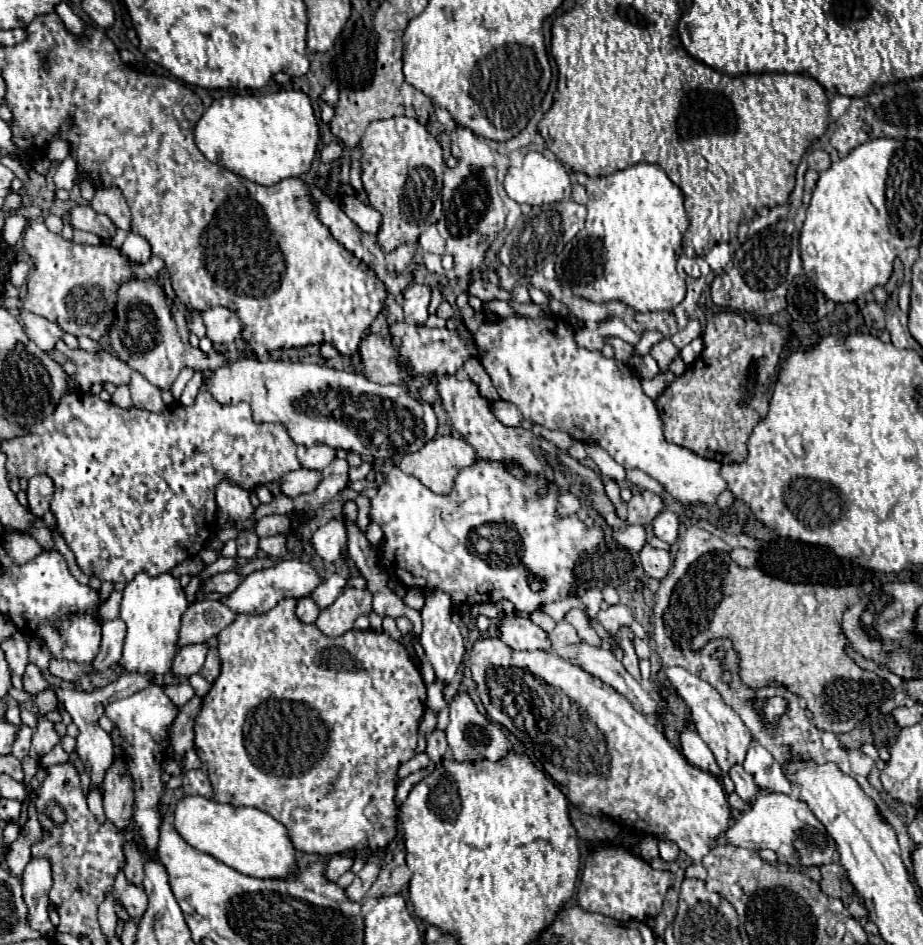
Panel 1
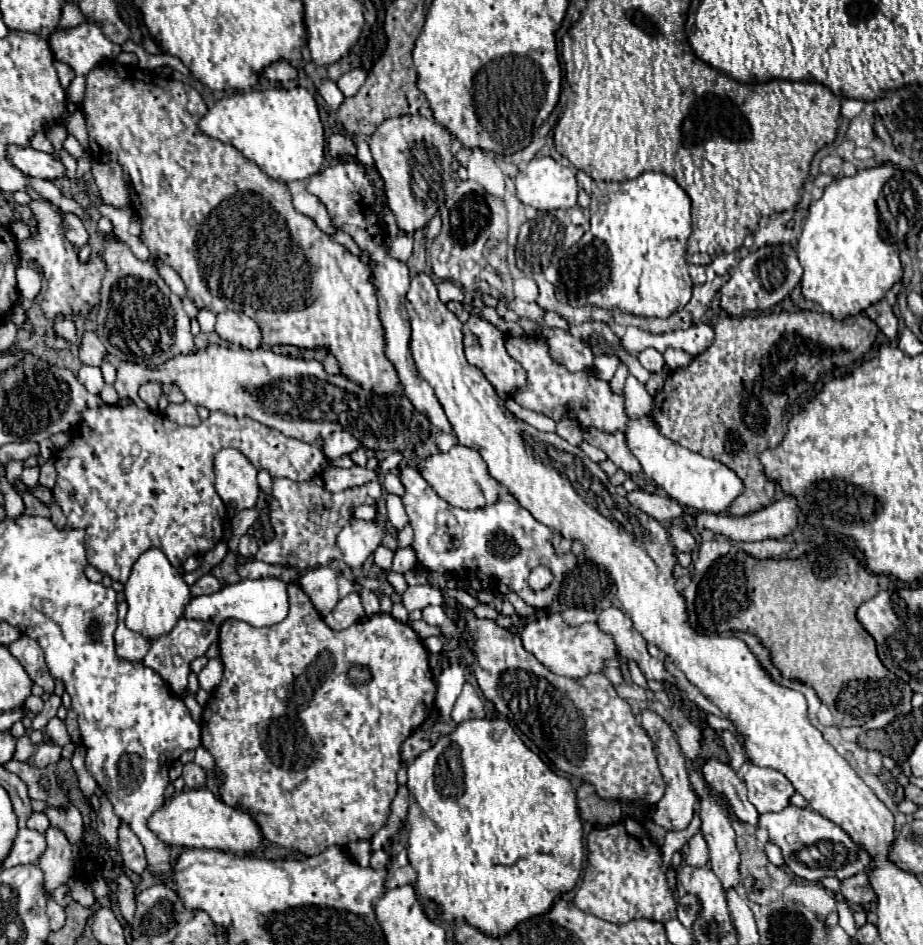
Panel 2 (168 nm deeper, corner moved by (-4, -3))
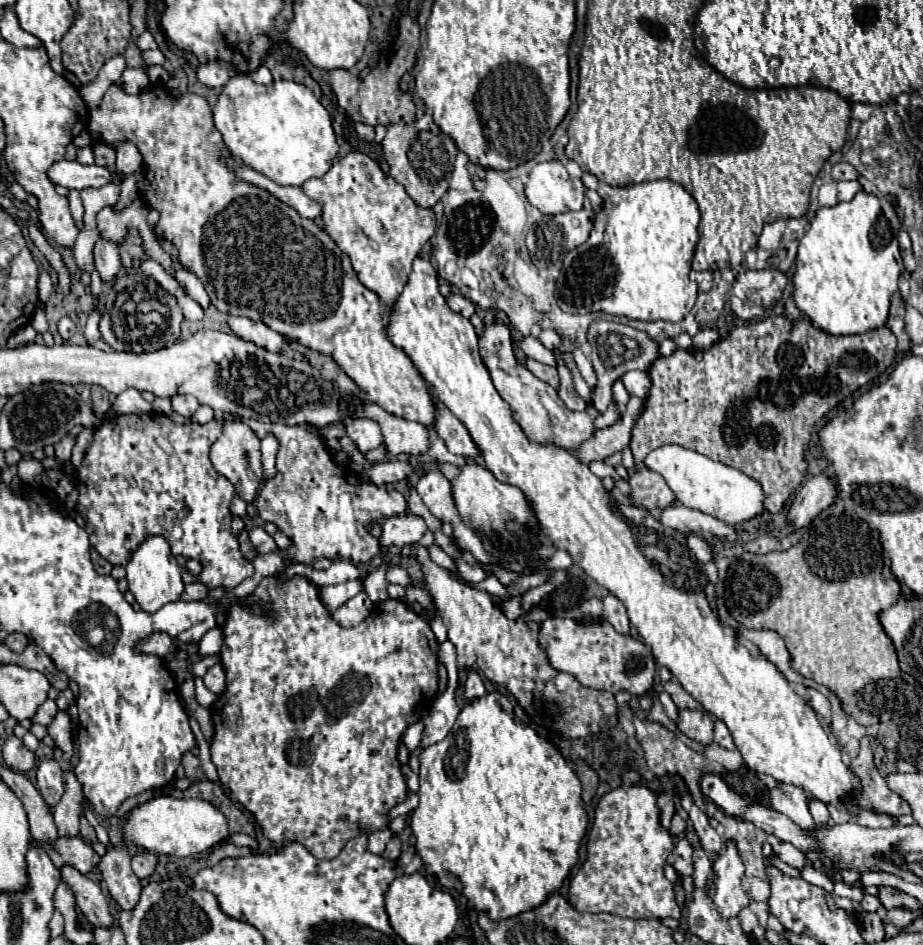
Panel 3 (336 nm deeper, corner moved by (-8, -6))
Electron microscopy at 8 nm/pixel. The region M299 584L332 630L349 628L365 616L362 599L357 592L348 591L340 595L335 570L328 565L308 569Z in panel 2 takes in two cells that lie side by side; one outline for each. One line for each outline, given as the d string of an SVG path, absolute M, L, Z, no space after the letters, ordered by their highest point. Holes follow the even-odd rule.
M328 565L308 569L299 581L320 616L329 616L342 597L338 591L335 570Z
M346 592L332 609L329 616L323 617L332 630L344 630L359 622L365 616L362 599L357 592Z

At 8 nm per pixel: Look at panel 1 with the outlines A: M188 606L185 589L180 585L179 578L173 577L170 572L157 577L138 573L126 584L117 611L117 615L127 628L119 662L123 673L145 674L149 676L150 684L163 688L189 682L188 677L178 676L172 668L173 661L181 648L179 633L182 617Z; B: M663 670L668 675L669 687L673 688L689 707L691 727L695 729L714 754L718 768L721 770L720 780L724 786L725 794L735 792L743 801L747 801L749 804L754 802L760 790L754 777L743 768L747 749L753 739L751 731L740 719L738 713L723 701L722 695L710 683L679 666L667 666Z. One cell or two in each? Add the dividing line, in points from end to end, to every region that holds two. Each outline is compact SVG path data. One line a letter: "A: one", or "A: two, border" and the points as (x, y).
A: one
B: two, border (742, 765), (736, 762), (729, 769), (730, 780), (734, 785), (735, 791)

